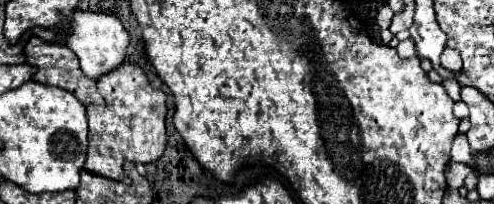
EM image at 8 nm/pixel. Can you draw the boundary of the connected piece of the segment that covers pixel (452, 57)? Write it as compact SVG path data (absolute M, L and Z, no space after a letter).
M447 47L447 49L441 53L441 65L443 65L445 69L449 69L449 71L459 71L461 65L463 65L461 53Z

